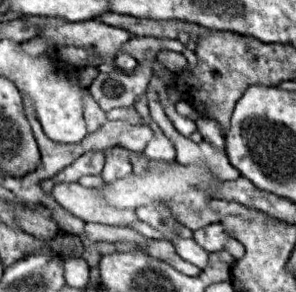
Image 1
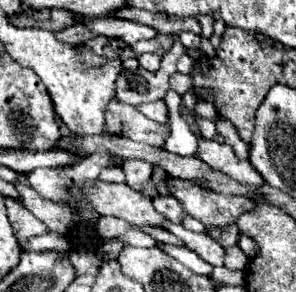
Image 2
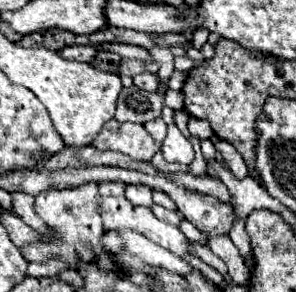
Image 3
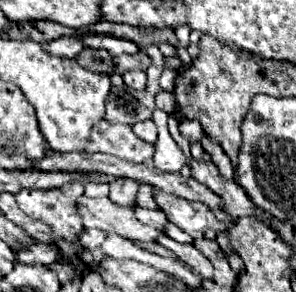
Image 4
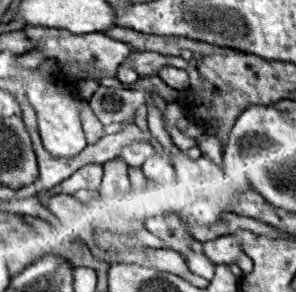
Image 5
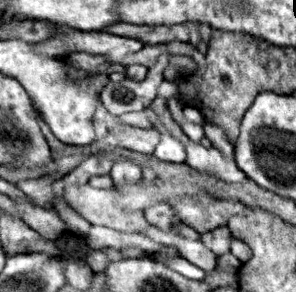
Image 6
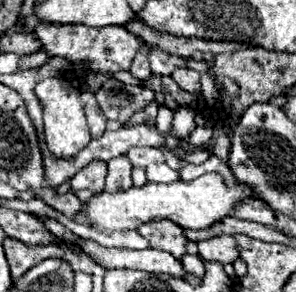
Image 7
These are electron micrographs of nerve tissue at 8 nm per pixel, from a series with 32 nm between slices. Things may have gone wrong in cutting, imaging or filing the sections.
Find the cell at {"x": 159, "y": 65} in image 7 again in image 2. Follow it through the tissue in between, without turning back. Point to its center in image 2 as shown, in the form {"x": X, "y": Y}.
{"x": 162, "y": 43}

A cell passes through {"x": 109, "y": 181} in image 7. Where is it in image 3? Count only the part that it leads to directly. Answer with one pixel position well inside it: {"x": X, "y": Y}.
{"x": 139, "y": 195}

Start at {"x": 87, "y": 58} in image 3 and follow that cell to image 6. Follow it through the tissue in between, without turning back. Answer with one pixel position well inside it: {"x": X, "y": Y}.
{"x": 56, "y": 48}

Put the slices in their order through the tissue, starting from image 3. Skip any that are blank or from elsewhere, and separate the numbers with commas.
3, 4, 2, 6, 1, 5, 7

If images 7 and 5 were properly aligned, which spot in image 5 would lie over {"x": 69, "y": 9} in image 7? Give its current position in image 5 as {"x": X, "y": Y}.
{"x": 55, "y": 11}

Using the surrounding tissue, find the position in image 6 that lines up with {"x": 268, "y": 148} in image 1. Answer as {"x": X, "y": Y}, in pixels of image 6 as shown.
{"x": 274, "y": 152}

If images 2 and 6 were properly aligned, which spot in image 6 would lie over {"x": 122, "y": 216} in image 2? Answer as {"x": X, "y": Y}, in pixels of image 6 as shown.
{"x": 111, "y": 225}

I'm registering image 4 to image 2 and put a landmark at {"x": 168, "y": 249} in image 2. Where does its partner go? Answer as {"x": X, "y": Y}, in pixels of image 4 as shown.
{"x": 153, "y": 260}

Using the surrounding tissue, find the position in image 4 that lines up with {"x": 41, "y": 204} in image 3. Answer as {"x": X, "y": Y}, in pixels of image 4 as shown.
{"x": 24, "y": 201}

